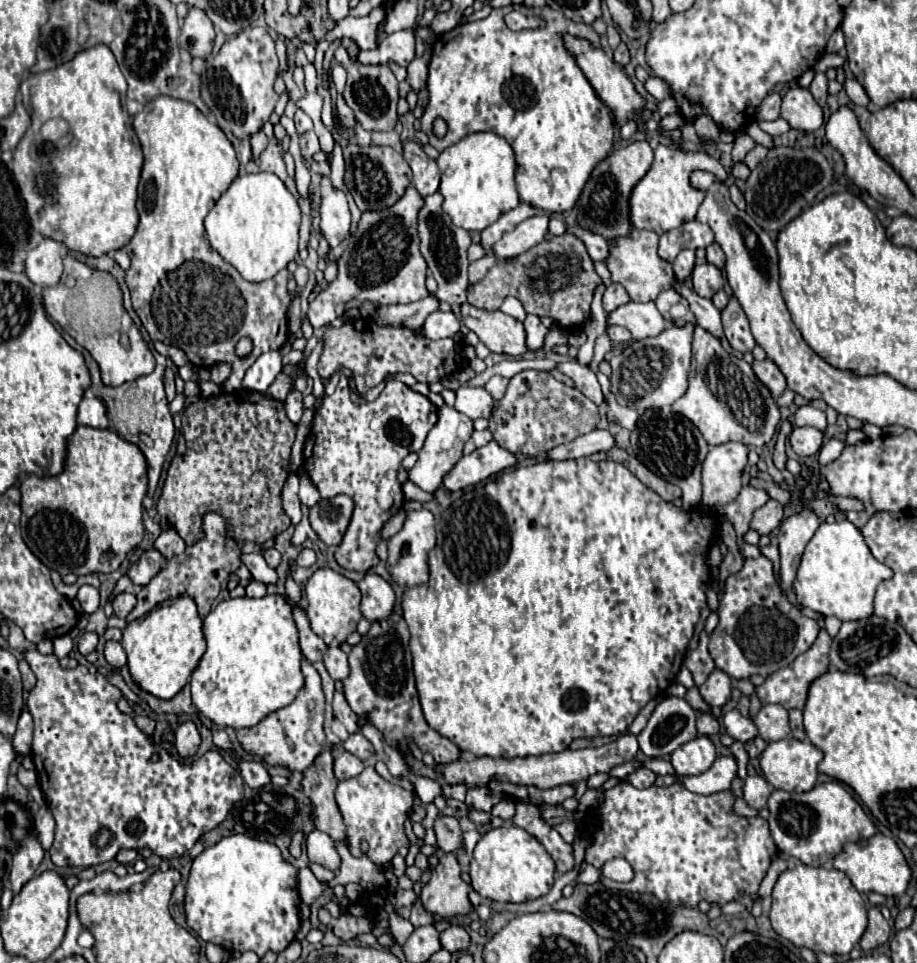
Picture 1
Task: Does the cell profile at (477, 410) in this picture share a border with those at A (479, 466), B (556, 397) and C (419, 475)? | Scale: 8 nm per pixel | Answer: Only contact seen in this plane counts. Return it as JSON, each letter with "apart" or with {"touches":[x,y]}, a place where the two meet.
{"A":"apart","B":{"touches":[492,409]},"C":{"touches":[463,413]}}

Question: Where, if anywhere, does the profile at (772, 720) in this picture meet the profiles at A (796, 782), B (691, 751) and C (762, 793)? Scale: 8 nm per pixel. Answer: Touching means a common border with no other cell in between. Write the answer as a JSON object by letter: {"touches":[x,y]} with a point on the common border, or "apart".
{"A":{"touches":[779,740]},"B":"apart","C":"apart"}

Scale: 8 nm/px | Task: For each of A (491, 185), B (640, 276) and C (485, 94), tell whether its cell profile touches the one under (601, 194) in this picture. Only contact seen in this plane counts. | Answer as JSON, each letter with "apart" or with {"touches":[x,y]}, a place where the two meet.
{"A":"apart","B":{"touches":[623,236]},"C":{"touches":[591,172]}}

